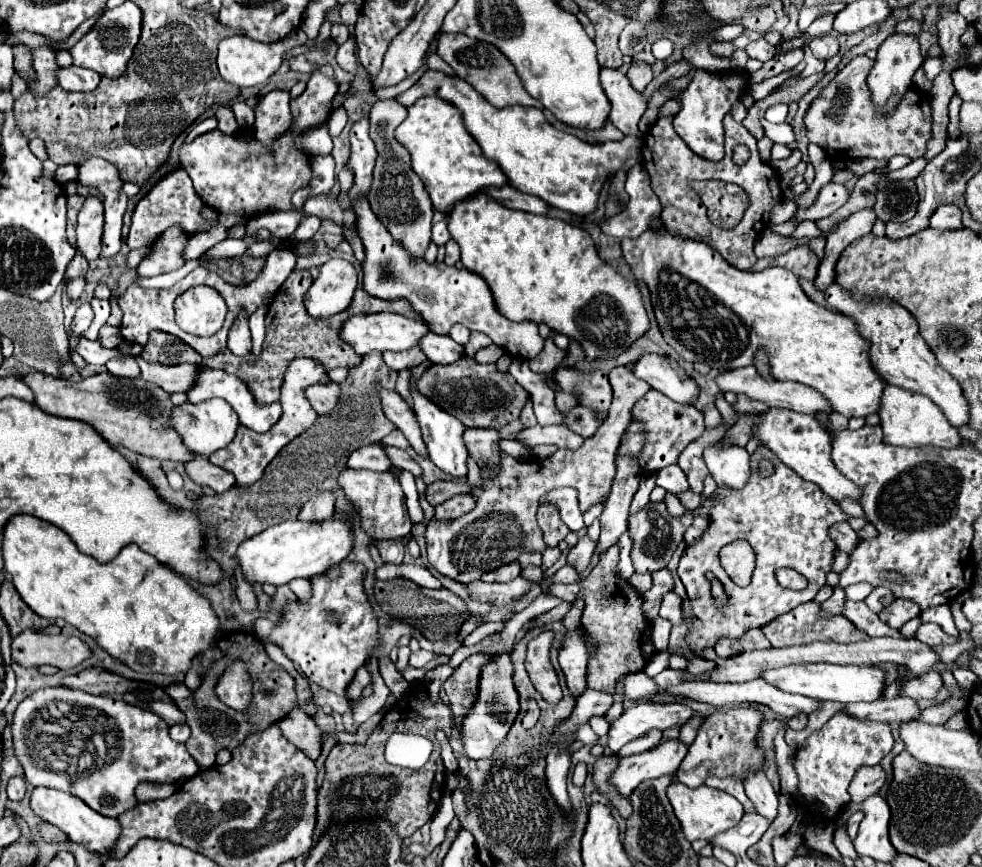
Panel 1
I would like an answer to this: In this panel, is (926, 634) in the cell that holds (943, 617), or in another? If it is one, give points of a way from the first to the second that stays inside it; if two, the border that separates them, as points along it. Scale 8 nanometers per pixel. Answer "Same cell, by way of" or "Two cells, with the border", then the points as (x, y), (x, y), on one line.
Two cells, with the border (921, 624), (935, 623), (937, 626), (942, 627), (942, 629), (946, 633), (948, 633), (948, 635), (953, 635), (959, 638)

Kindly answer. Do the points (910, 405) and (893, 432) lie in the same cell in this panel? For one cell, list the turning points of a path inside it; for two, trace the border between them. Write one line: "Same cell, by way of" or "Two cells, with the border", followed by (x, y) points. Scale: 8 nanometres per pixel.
Same cell, by way of (898, 418)

